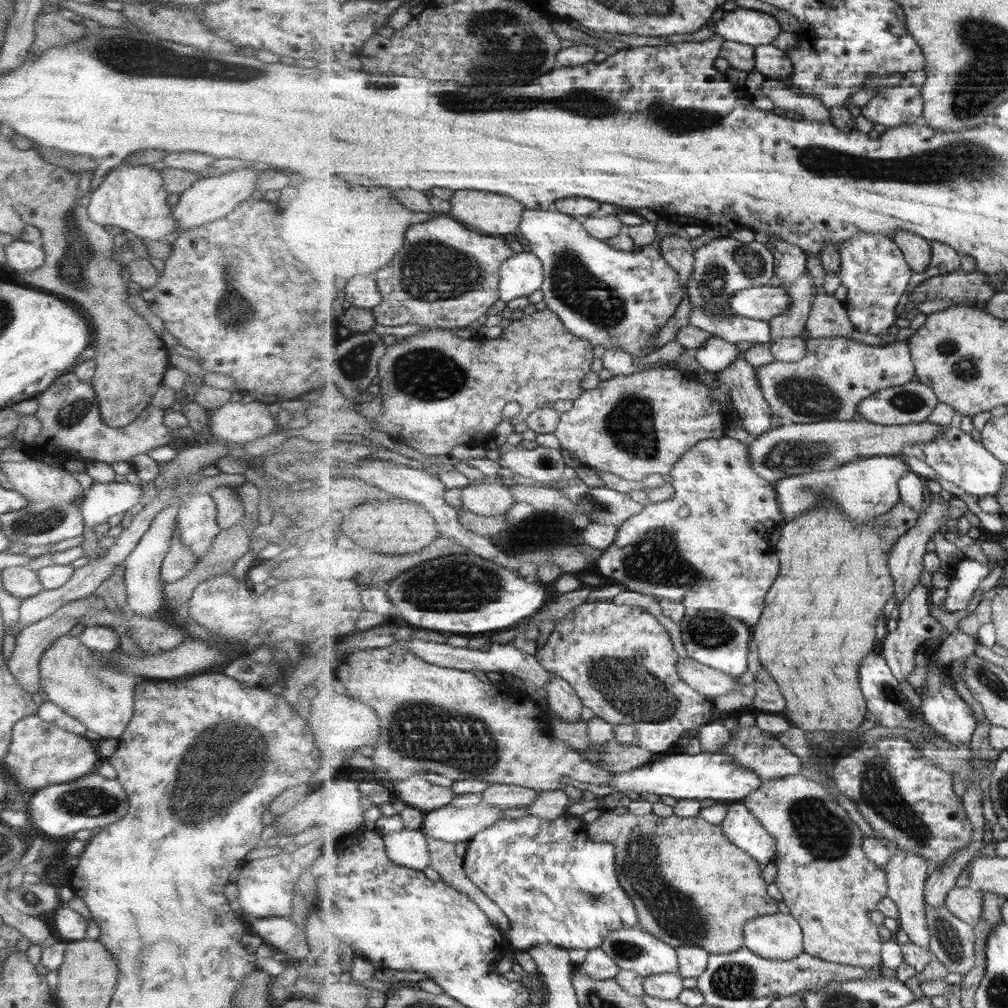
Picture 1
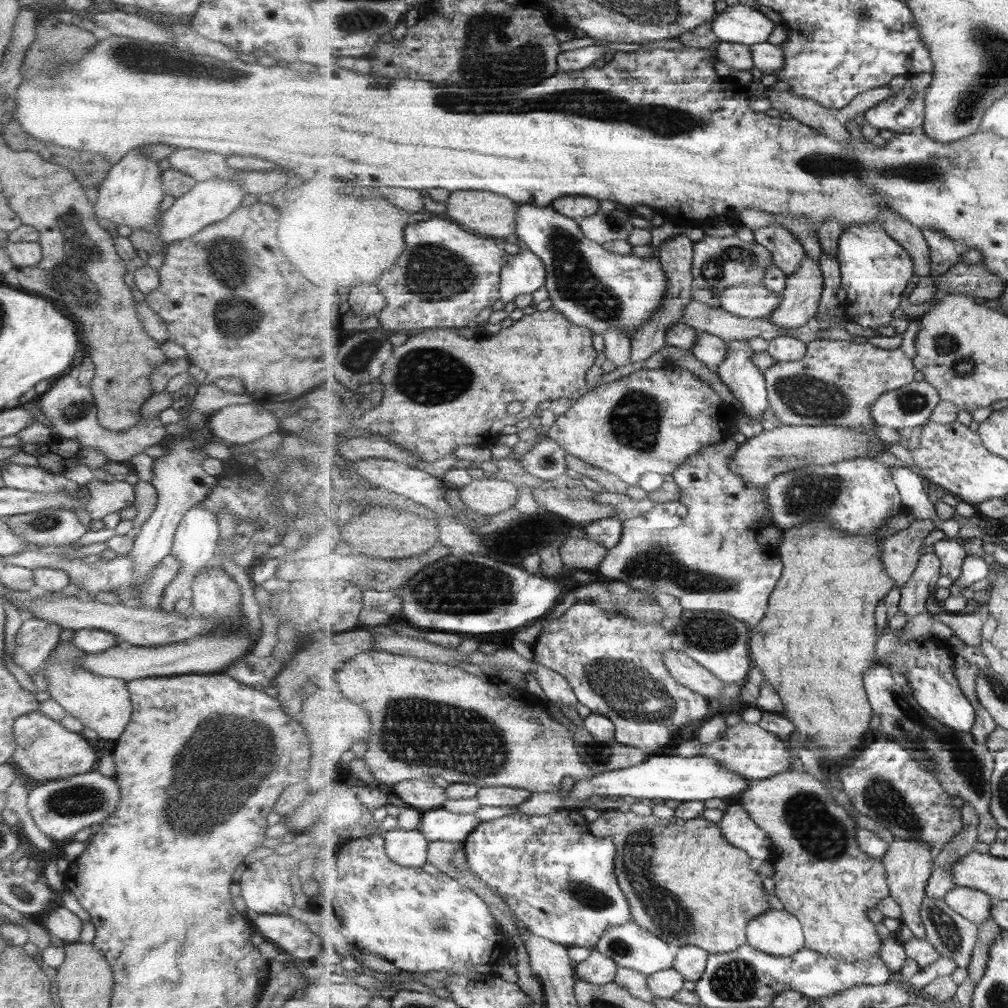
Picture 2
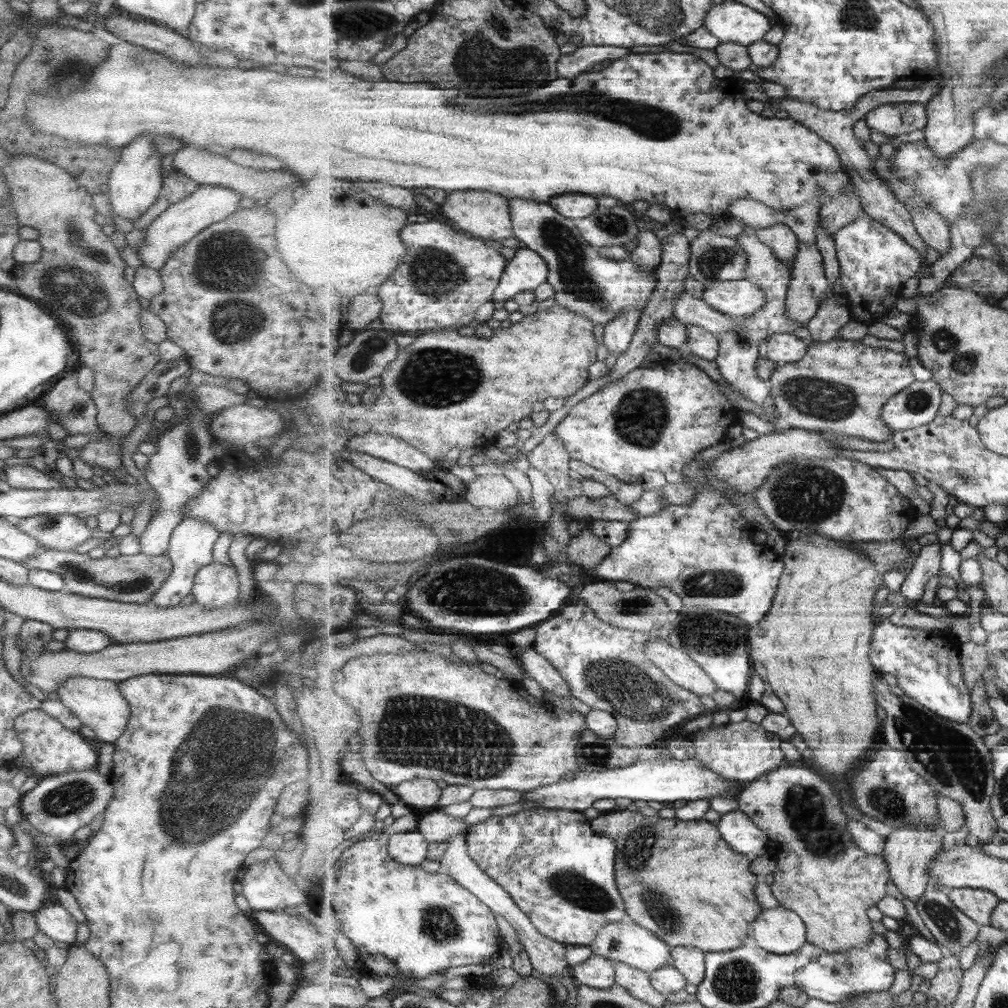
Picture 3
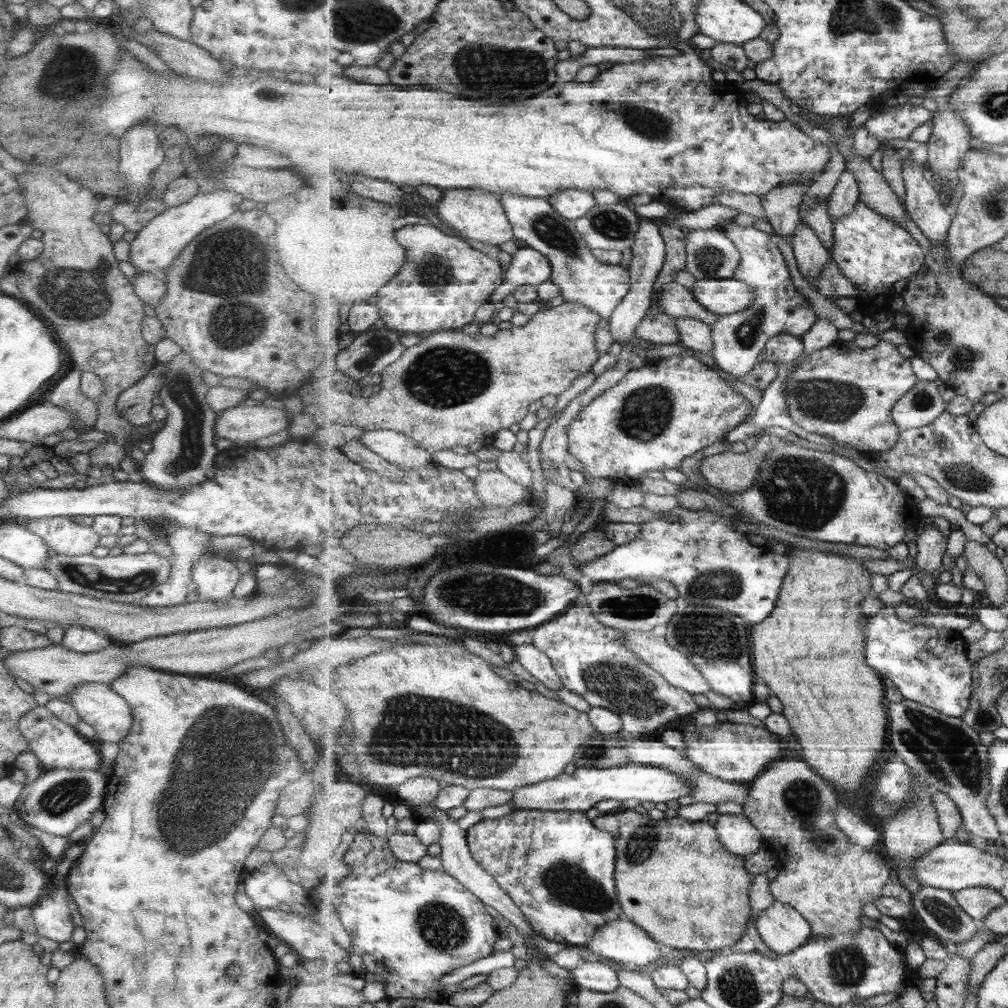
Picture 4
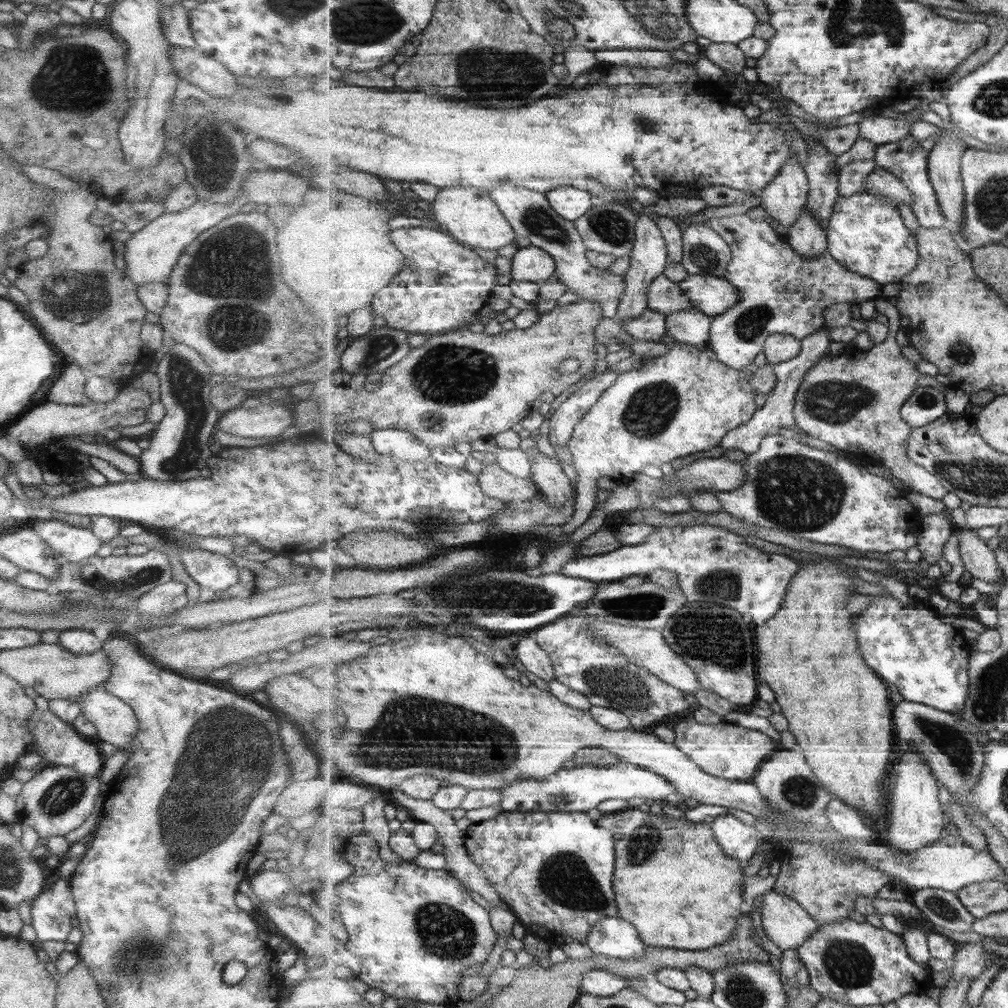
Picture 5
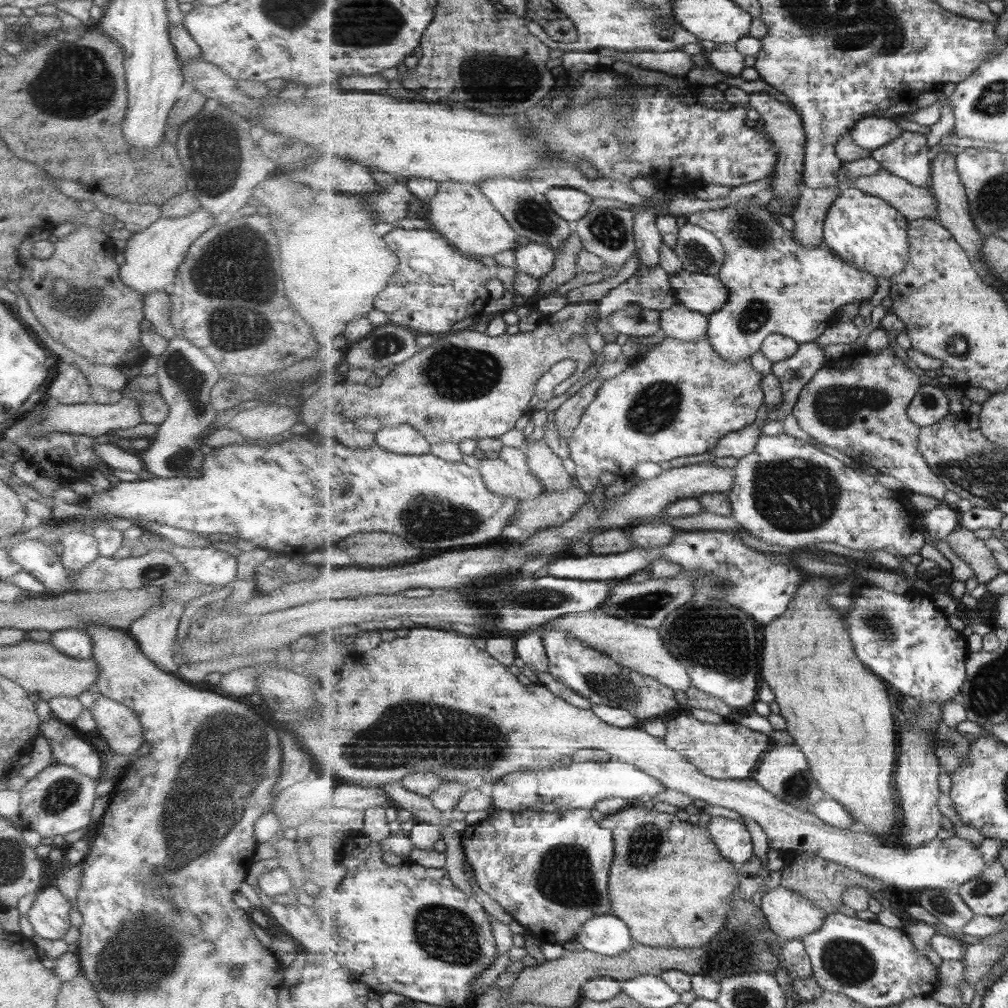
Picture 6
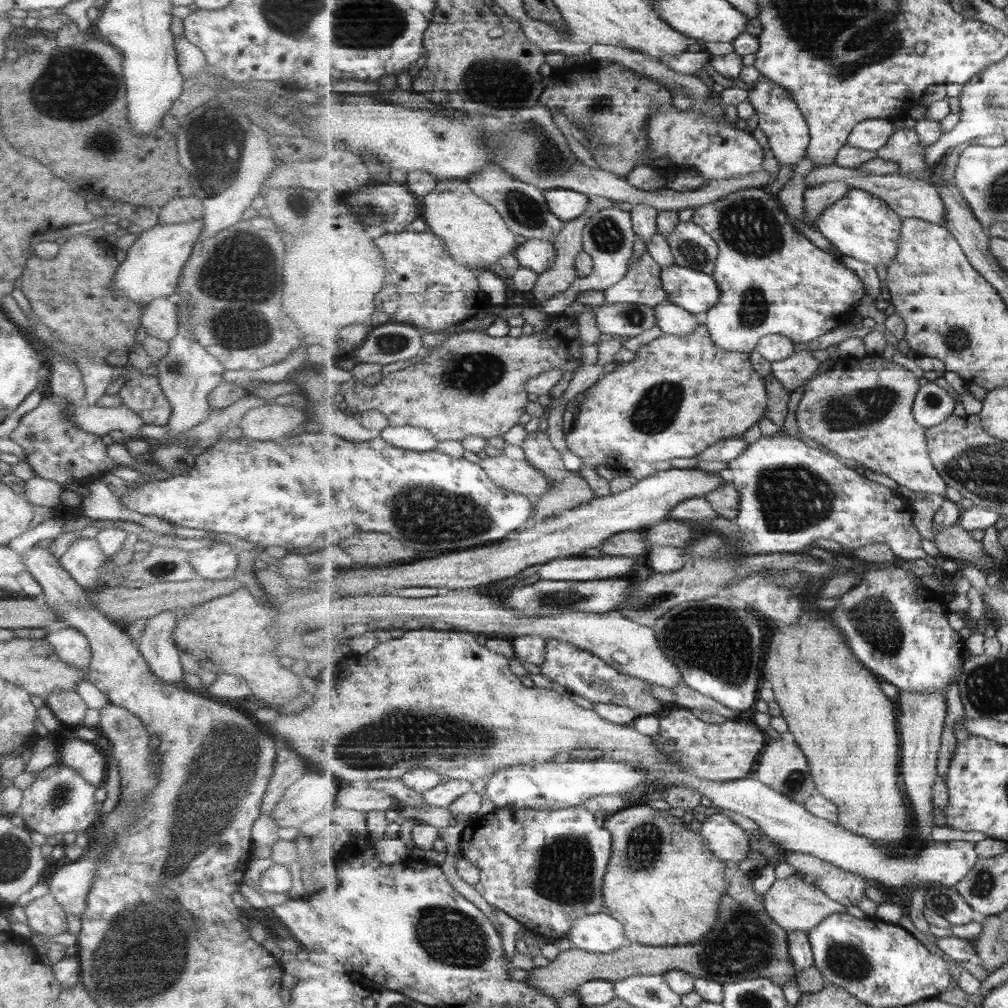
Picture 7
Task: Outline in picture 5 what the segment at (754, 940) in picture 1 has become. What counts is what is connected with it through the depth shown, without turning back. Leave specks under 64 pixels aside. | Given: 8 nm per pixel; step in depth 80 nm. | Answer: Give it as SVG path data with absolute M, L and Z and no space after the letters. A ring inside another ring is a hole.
M774 890L763 895L760 916L764 934L778 945L782 952L805 944L820 929L817 921L796 900Z

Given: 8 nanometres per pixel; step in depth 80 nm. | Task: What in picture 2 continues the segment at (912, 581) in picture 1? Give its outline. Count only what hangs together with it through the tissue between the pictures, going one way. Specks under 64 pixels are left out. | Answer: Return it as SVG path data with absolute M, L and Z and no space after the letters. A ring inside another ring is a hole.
M917 519L909 528L883 539L881 548L884 565L900 590L914 577L925 538L931 536L938 523L933 519Z

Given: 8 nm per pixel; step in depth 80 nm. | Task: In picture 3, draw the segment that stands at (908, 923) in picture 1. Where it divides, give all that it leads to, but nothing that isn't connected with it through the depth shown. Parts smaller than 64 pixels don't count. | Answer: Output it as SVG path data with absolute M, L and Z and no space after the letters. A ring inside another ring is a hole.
M912 824L905 829L892 829L886 840L883 856L891 873L890 878L900 894L915 904L931 884L930 868L943 849L944 837L940 832L933 831L931 826Z

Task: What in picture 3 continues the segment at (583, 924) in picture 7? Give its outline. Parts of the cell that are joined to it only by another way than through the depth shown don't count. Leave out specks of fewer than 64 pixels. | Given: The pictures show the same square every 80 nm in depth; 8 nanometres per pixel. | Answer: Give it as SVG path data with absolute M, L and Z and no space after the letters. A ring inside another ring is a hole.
M629 920L605 925L597 935L596 942L590 947L594 953L600 954L614 963L625 963L649 973L668 966L673 961L674 947L661 940L661 937L648 928Z

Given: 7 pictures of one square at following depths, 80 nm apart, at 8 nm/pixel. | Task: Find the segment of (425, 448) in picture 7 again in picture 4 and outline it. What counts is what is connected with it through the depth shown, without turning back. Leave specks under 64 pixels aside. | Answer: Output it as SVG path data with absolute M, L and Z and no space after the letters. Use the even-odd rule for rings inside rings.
M365 430L360 441L390 463L415 468L434 463L433 455L406 434L394 430Z

